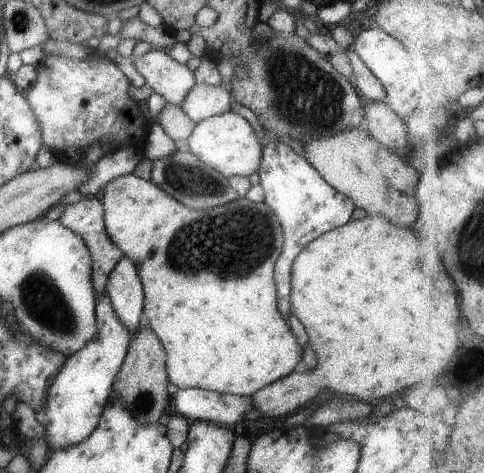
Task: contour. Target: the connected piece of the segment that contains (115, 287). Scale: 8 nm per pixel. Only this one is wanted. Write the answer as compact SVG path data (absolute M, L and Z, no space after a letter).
M125 255L111 273L105 294L110 300L114 315L132 336L145 321L144 292L134 264Z

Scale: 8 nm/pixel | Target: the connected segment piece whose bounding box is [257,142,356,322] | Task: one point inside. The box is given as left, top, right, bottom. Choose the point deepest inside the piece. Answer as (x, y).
(306, 206)

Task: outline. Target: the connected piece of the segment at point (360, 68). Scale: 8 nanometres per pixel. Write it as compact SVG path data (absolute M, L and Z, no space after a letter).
M351 48L348 50L348 56L351 66L353 67L353 78L356 90L364 98L372 102L383 102L387 100L387 91L381 84L381 81L368 69L368 66L362 62L360 56Z

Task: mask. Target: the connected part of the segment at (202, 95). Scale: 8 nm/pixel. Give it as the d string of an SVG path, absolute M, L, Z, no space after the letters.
M197 83L180 106L194 122L231 111L231 97L228 88Z

